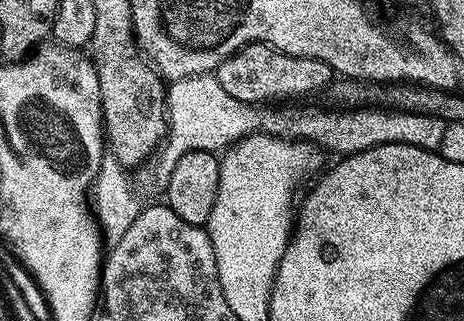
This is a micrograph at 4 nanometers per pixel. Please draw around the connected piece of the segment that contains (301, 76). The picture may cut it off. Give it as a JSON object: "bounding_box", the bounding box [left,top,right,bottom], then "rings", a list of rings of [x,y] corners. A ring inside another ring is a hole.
{"bounding_box":[214,43,333,105],"rings":[[[246,43],[239,51],[234,51],[214,71],[215,80],[225,89],[225,93],[256,105],[267,105],[270,99],[303,99],[306,95],[326,92],[333,82],[333,72],[325,61],[317,61],[304,55],[290,55],[269,43]]]}

